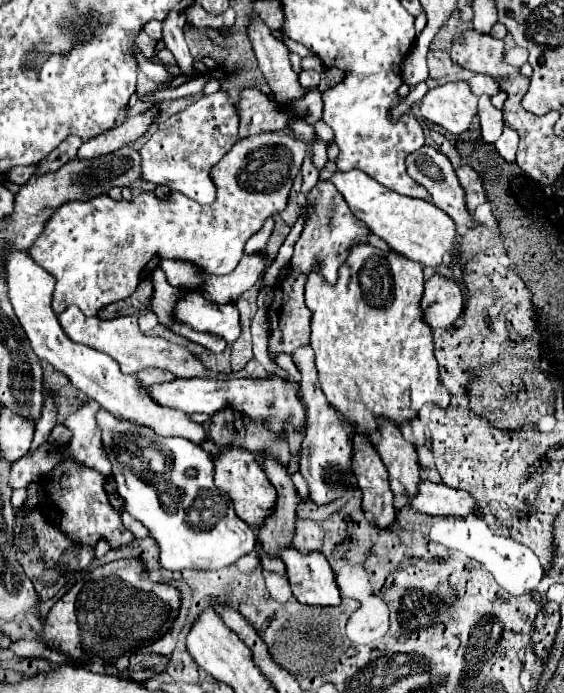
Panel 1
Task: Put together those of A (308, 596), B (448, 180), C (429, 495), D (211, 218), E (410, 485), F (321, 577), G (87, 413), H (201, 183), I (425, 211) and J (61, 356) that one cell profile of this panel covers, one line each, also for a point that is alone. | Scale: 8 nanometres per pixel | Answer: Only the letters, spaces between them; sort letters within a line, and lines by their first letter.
A F
B
C
D
E
G
H
I
J

